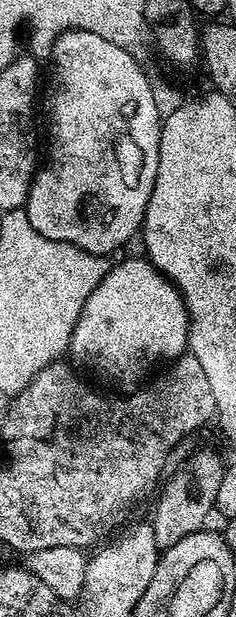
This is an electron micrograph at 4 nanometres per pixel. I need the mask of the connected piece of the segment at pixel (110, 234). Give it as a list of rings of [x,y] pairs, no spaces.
[[[74,30],[63,32],[51,45],[50,55],[55,56],[55,93],[51,96],[51,157],[47,165],[40,167],[31,184],[31,192],[27,196],[25,211],[27,217],[33,222],[33,228],[45,234],[45,238],[53,238],[61,242],[69,242],[81,250],[91,252],[95,256],[110,257],[131,235],[140,231],[143,216],[147,213],[147,203],[153,194],[153,186],[157,178],[159,165],[159,130],[161,117],[155,105],[155,89],[152,81],[147,81],[142,68],[135,62],[128,49],[117,46],[113,42],[105,42],[101,34],[76,32]]]

